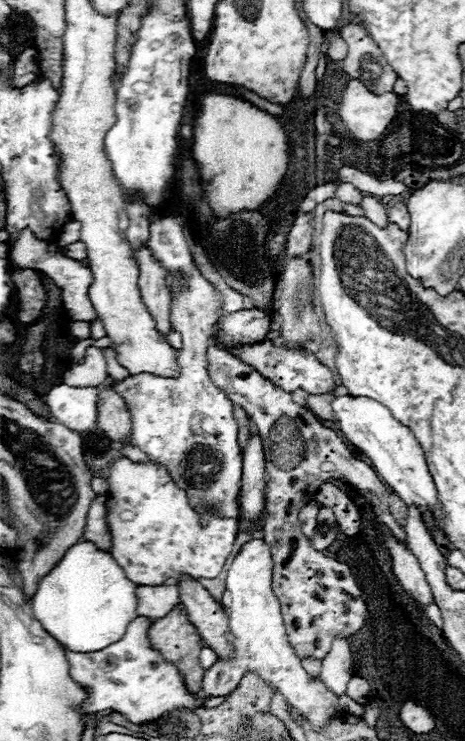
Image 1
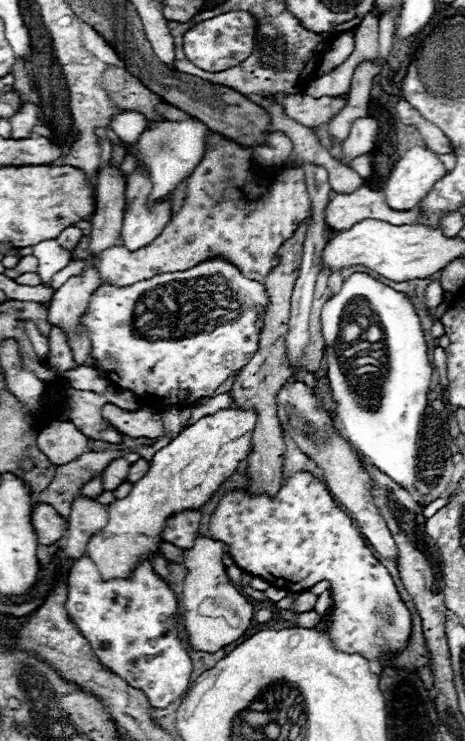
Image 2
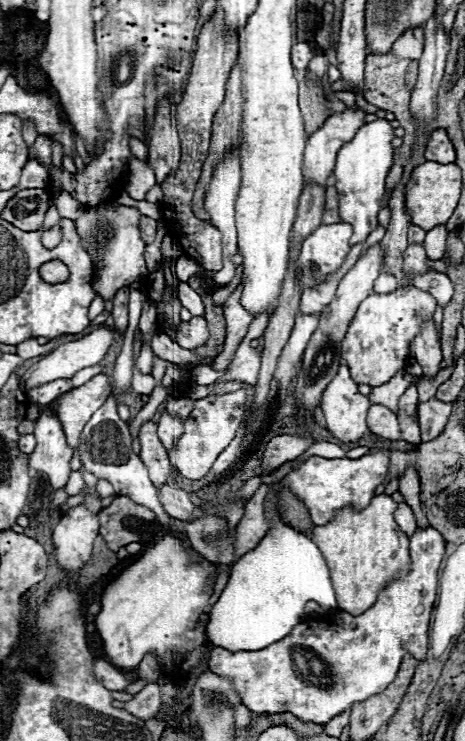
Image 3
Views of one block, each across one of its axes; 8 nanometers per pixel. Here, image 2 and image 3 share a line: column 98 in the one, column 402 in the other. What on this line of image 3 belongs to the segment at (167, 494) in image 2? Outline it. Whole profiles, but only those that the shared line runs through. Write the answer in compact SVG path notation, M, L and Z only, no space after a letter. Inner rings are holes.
M380 494L374 496L366 508L356 510L354 506L346 506L334 516L334 520L312 530L312 542L320 548L330 568L338 608L344 608L354 616L368 610L388 582L398 578L400 572L410 570L410 538L394 520L396 508L398 504L392 496Z

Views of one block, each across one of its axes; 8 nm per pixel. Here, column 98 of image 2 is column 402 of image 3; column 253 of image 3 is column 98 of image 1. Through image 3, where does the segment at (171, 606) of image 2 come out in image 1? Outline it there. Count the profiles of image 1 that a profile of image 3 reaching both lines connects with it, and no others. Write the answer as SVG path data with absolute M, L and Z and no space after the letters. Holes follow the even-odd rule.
M144 616L134 618L128 624L128 630L122 636L122 640L118 640L98 652L66 650L66 656L72 666L70 668L72 678L78 684L82 684L86 690L90 690L88 702L84 704L86 714L114 710L114 712L124 714L130 722L140 724L140 722L158 720L162 714L166 714L174 708L200 706L202 698L208 698L204 692L188 694L176 666L166 664L162 660L162 656L150 648L150 642L148 642L150 624L152 624L150 618L144 618Z

